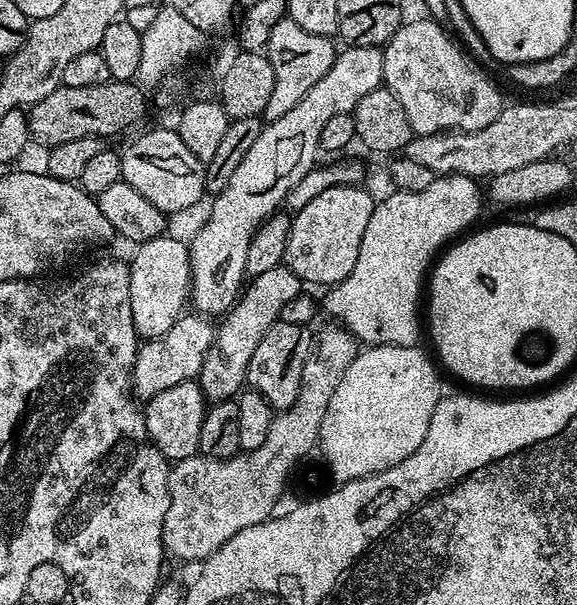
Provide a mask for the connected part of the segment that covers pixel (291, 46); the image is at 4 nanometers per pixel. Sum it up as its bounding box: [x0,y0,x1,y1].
[262,18,337,122]

